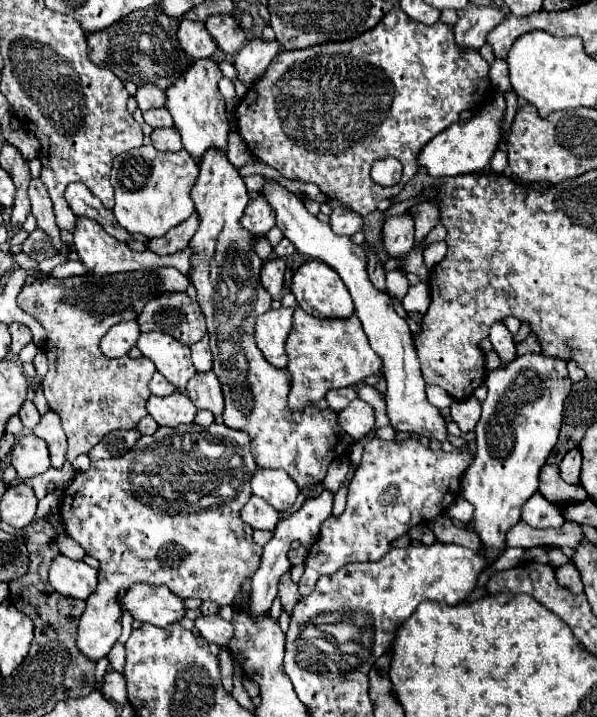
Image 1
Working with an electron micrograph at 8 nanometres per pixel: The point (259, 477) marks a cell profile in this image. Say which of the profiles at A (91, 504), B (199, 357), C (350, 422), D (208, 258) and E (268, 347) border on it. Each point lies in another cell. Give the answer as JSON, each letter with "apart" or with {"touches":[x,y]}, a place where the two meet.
{"A":{"touches":[250,479]},"B":"apart","C":"apart","D":{"touches":[285,471]},"E":"apart"}

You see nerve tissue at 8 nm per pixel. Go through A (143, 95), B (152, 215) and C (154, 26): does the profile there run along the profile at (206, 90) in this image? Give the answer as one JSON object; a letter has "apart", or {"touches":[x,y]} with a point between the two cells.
{"A":{"touches":[165,97]},"B":{"touches":[188,152]},"C":{"touches":[179,75]}}

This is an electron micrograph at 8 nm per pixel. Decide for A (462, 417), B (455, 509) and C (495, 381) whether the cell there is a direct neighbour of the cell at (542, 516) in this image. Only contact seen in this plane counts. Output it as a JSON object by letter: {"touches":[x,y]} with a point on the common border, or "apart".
{"A":"apart","B":"apart","C":{"touches":[523,505]}}

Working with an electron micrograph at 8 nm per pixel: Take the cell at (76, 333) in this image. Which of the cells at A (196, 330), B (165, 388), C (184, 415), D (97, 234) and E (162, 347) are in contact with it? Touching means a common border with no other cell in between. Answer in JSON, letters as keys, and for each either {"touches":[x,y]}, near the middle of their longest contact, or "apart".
{"A":{"touches":[157,296]},"B":{"touches":[149,383]},"C":{"touches":[146,403]},"D":{"touches":[142,271]},"E":{"touches":[150,360]}}

